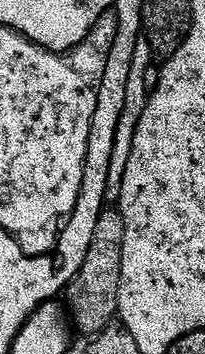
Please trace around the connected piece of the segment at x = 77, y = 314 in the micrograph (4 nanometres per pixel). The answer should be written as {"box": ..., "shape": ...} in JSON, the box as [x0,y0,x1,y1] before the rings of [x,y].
{"box":[66,209,126,337],"shape":[[[105,209],[94,228],[94,241],[86,249],[86,261],[66,288],[66,310],[77,332],[95,337],[105,331],[118,315],[118,297],[122,281],[122,245],[126,241],[126,225],[119,210]]]}

